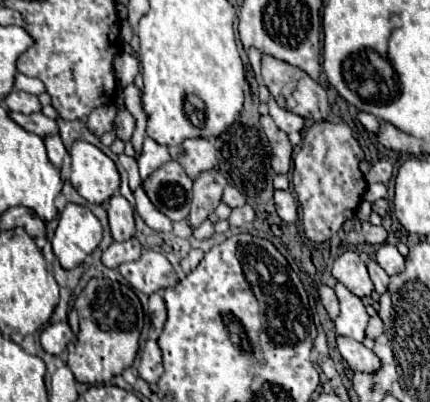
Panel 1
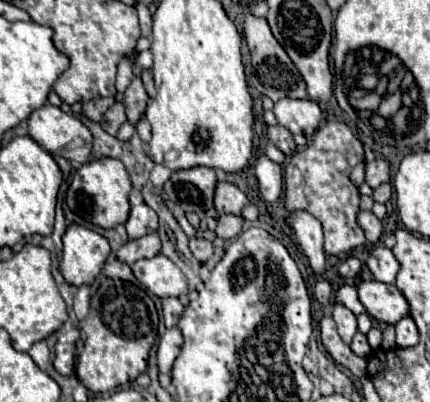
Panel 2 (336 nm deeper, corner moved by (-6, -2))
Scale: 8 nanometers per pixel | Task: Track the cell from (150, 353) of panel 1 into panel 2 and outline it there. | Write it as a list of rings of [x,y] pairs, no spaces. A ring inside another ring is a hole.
[[[177,327],[167,329],[165,335],[159,341],[159,349],[157,349],[157,365],[159,365],[159,373],[169,373],[179,351],[183,345],[183,335]]]

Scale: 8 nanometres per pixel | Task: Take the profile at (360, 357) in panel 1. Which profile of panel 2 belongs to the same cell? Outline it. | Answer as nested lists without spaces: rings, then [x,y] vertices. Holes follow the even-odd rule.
[[[335,305],[333,309],[333,319],[337,323],[337,329],[339,329],[339,335],[341,339],[351,345],[355,333],[357,333],[357,317],[343,305]]]

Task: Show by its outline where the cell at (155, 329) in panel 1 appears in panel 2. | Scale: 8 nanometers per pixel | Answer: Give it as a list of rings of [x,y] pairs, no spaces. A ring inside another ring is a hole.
[[[173,297],[163,299],[163,317],[165,317],[167,329],[171,329],[171,327],[177,325],[181,313],[183,313],[183,305],[181,305],[179,299],[173,299]]]

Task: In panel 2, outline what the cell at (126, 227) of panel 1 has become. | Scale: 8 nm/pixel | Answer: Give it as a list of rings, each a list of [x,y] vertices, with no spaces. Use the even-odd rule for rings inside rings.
[[[145,203],[135,205],[135,207],[131,207],[125,227],[127,227],[127,237],[131,241],[135,241],[147,233],[157,231],[157,213]]]

